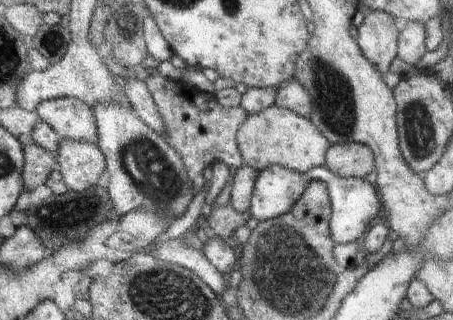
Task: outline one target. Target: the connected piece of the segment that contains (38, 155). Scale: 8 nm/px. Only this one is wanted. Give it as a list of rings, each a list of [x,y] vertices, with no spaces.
[[[35,143],[22,145],[22,151],[24,152],[23,191],[31,192],[37,186],[44,184],[51,171],[57,169],[56,154]]]

